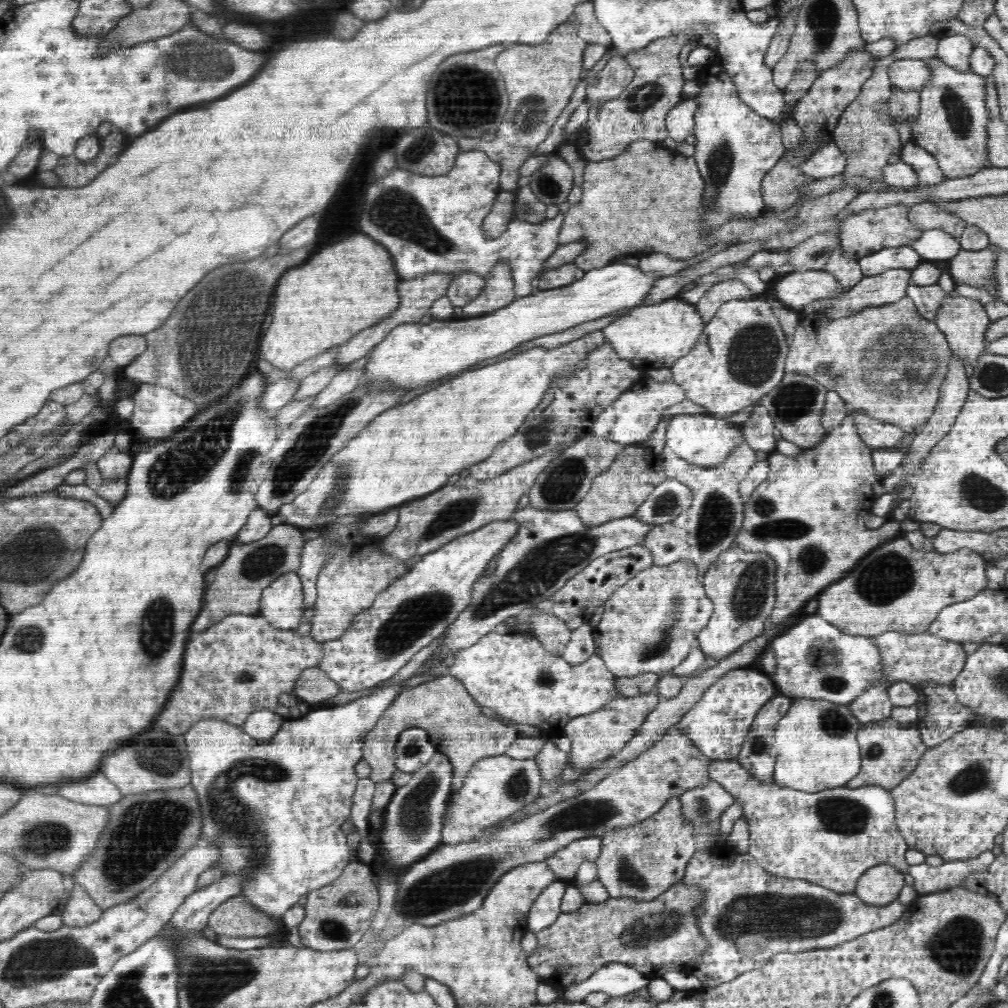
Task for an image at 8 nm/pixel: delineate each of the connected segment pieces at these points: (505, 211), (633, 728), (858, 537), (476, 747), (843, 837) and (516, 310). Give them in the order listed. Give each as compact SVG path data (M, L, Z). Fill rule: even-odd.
M500 190L497 193L496 200L482 224L486 239L496 239L506 232L508 224L514 218L515 200L516 192Z
M651 690L648 694L635 697L619 696L596 712L571 719L559 732L569 737L572 742L572 750L568 754L569 764L573 766L574 771L584 773L598 762L619 754L620 750L636 736L638 728L647 720L650 712L656 709L658 703L658 694Z
M851 416L844 419L834 430L829 431L826 436L822 437L816 445L812 445L808 449L804 449L799 457L788 457L782 455L780 452L774 450L771 452L766 459L768 462L768 476L765 477L764 482L756 488L754 492L745 501L744 508L744 520L738 534L735 536L734 544L740 545L740 547L751 550L752 552L768 552L774 557L778 570L775 574L775 585L776 585L776 600L774 608L768 618L766 628L774 626L788 618L790 615L794 615L800 608L806 608L809 603L813 603L814 599L820 591L833 581L837 581L844 574L848 573L862 558L867 555L872 549L878 548L883 542L895 538L901 534L900 522L892 519L887 520L880 526L880 528L868 528L864 525L864 518L871 513L875 500L879 497L874 492L874 484L878 480L875 475L875 468L872 460L872 449L860 438L860 435L856 432L856 426L853 426L853 420Z
M450 674L412 687L390 706L375 728L368 731L364 738L363 759L372 768L369 778L374 784L392 780L397 771L394 750L399 736L408 728L422 728L427 732L436 752L450 759L453 768L452 792L458 792L464 786L464 780L477 760L505 755L518 738L519 732L514 728L485 716L466 687Z
M735 759L712 760L708 768L710 780L720 782L720 785L725 786L731 793L733 802L742 805L741 816L746 817L749 830L749 854L766 872L776 876L804 879L834 892L846 894L854 892L858 880L868 868L886 862L904 874L917 877L916 890L920 894L928 894L956 890L970 874L978 874L994 862L995 855L987 851L973 859L944 861L940 866L914 868L908 865L904 859L908 846L895 821L895 802L892 793L884 788L861 787L851 790L842 786L809 793L792 788L774 787L773 780L760 785L758 781L750 779L750 775Z
M609 263L603 268L586 271L584 277L572 284L548 291L535 291L533 295L515 299L509 306L492 311L479 317L467 317L460 319L433 319L431 323L420 325L419 322L405 322L396 325L392 332L385 336L370 352L368 363L364 366L362 383L376 383L380 387L394 385L394 387L422 388L428 384L442 384L451 380L454 376L462 375L469 368L478 366L480 362L500 356L509 349L516 348L524 340L532 340L538 336L562 332L582 324L584 321L596 320L603 316L622 312L624 309L638 307L649 300L653 295L653 289L659 280L663 279L655 274L644 274L640 268L634 265Z

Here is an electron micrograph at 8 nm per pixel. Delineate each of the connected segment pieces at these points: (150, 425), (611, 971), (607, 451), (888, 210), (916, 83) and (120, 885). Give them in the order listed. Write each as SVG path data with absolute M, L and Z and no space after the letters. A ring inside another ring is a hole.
M143 382L142 386L134 393L135 403L133 414L128 422L134 431L139 431L144 438L164 438L178 432L186 422L196 416L196 405L174 390L164 385L153 385Z
M612 961L598 968L588 980L570 985L564 990L566 1002L583 1001L592 992L604 992L611 997L622 997L639 991L650 984L651 979L632 965Z
M594 434L586 435L578 442L574 442L559 458L548 463L548 466L537 476L527 493L529 505L551 512L575 510L577 501L588 494L592 481L616 460L625 446L626 444L612 442Z
M890 204L869 207L846 215L840 222L841 248L844 250L844 258L860 260L884 248L908 246L921 238L924 230L920 229L919 225L912 223L908 214L910 214L908 205Z
M898 59L888 66L888 76L891 84L900 89L918 89L922 91L926 81L929 81L929 70L920 59Z
M192 784L180 789L150 790L148 793L122 796L116 804L110 804L107 808L110 810L110 824L101 832L104 836L97 837L96 848L73 873L75 882L84 887L102 909L120 906L138 898L171 867L171 864L196 846L204 828L202 808L199 807L199 797Z

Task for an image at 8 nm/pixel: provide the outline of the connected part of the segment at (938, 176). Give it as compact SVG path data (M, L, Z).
M912 140L903 146L900 155L901 161L912 167L916 173L917 184L934 186L950 179L946 172L943 172L943 169L939 167L938 157Z

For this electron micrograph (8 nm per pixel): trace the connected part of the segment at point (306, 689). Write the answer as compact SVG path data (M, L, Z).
M320 667L305 668L296 680L294 694L306 703L325 703L330 698L342 694L340 687L329 680Z

